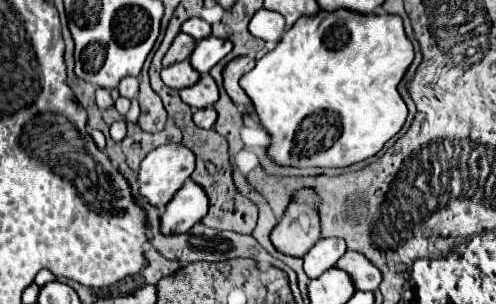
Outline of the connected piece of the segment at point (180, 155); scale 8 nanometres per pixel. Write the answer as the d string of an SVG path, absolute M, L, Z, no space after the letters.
M173 142L157 146L155 150L151 150L143 158L143 162L139 166L139 182L141 182L139 192L143 196L147 196L149 202L155 204L155 206L161 204L161 202L167 204L175 196L175 192L183 186L183 182L191 176L193 170L195 170L195 154L187 146L173 144Z

